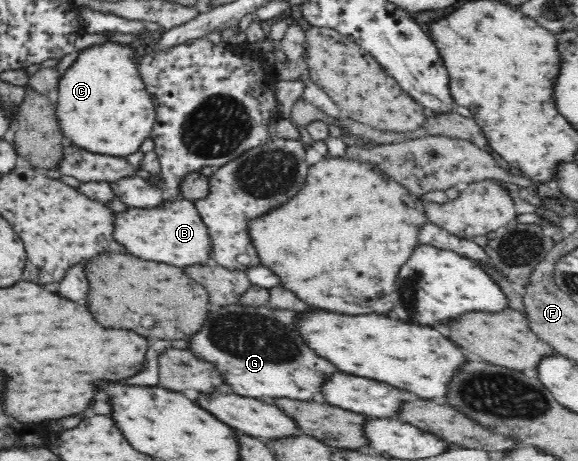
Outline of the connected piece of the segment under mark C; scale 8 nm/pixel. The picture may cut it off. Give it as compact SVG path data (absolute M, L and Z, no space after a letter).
M107 41L101 45L93 45L85 48L77 59L67 69L65 76L59 78L61 82L57 86L59 90L59 124L61 132L79 148L85 148L89 152L125 157L139 152L141 144L151 136L156 122L156 110L153 106L150 94L145 83L140 79L139 70L135 61L136 49L131 45L122 45Z

